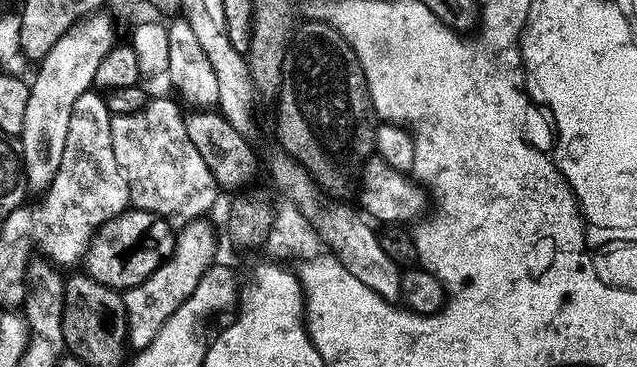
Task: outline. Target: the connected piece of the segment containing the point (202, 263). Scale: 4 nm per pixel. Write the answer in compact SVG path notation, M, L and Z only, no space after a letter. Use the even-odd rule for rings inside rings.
M207 219L191 221L178 230L171 256L160 263L153 275L123 293L129 341L136 350L144 349L153 335L161 331L165 319L169 319L169 315L173 315L173 311L177 311L177 307L193 295L193 287L201 283L201 275L205 275L205 271L216 261L215 229Z

